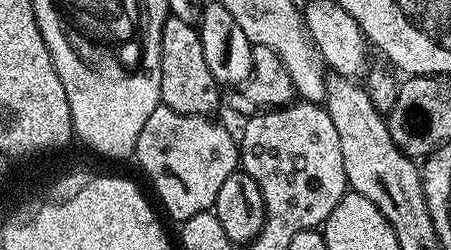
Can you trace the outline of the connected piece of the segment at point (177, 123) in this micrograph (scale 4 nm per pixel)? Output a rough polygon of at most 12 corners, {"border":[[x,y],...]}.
{"border":[[161,106],[134,160],[176,222],[215,205],[237,137]]}

